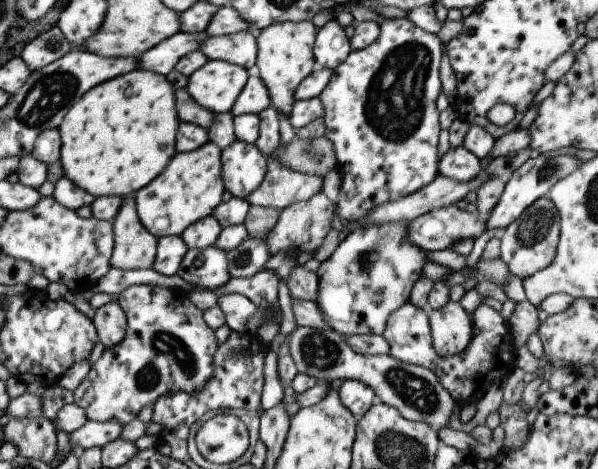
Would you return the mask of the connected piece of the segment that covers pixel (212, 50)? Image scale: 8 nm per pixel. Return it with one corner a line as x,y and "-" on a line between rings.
249,31
218,37
206,36
198,47
210,61
227,61
244,69
255,64
257,49
255,34

